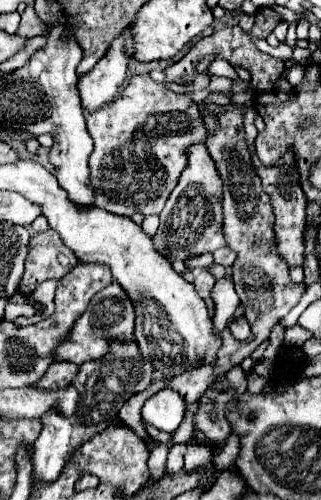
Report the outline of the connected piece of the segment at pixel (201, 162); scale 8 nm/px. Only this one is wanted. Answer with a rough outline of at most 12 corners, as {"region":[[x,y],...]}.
{"region":[[204,144],[154,234],[168,260],[226,246],[214,202],[222,178]]}

